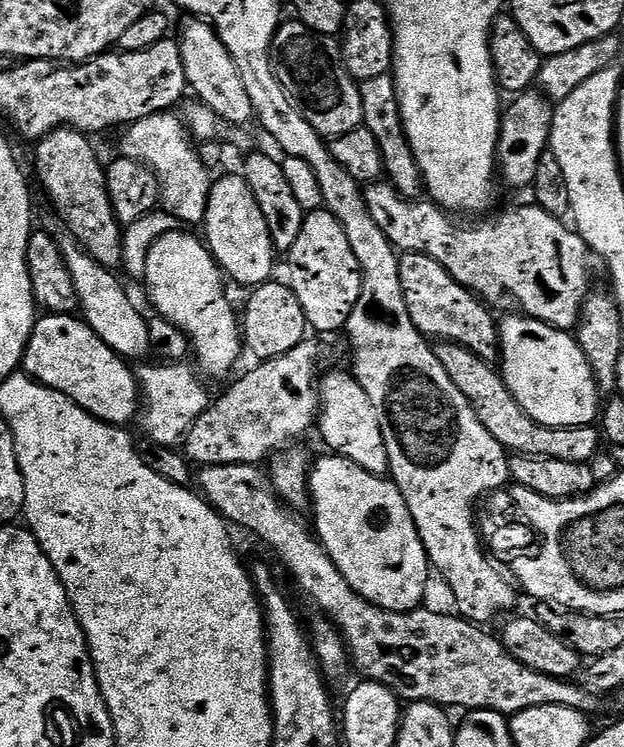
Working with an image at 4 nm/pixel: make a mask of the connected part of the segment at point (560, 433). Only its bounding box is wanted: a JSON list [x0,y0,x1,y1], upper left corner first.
[434,343,602,464]

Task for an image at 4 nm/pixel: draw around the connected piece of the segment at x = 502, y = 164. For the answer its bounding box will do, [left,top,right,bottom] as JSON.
[496,90,554,189]

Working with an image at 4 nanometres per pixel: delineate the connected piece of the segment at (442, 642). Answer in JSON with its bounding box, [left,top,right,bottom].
[194,464,601,718]

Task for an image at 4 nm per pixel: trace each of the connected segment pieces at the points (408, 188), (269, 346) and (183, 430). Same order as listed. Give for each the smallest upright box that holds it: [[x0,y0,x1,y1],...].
[[360,75,425,201],[242,282,310,361],[136,361,212,447]]

